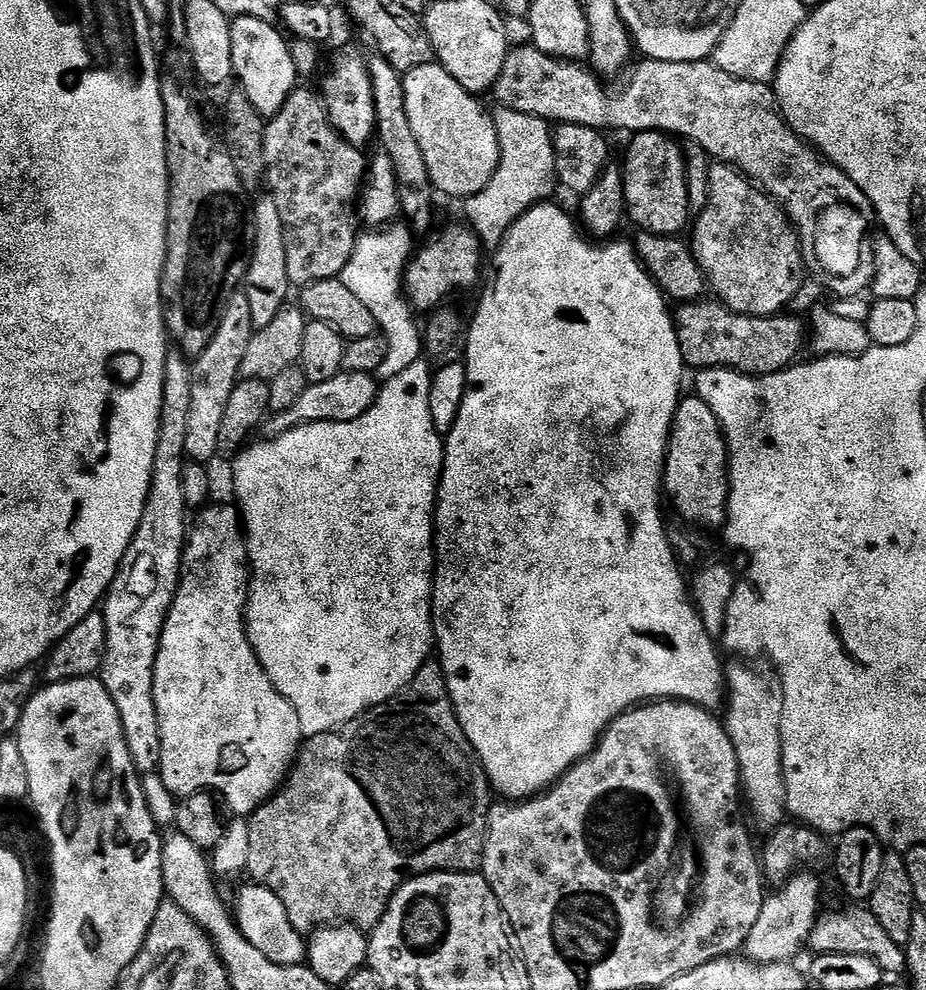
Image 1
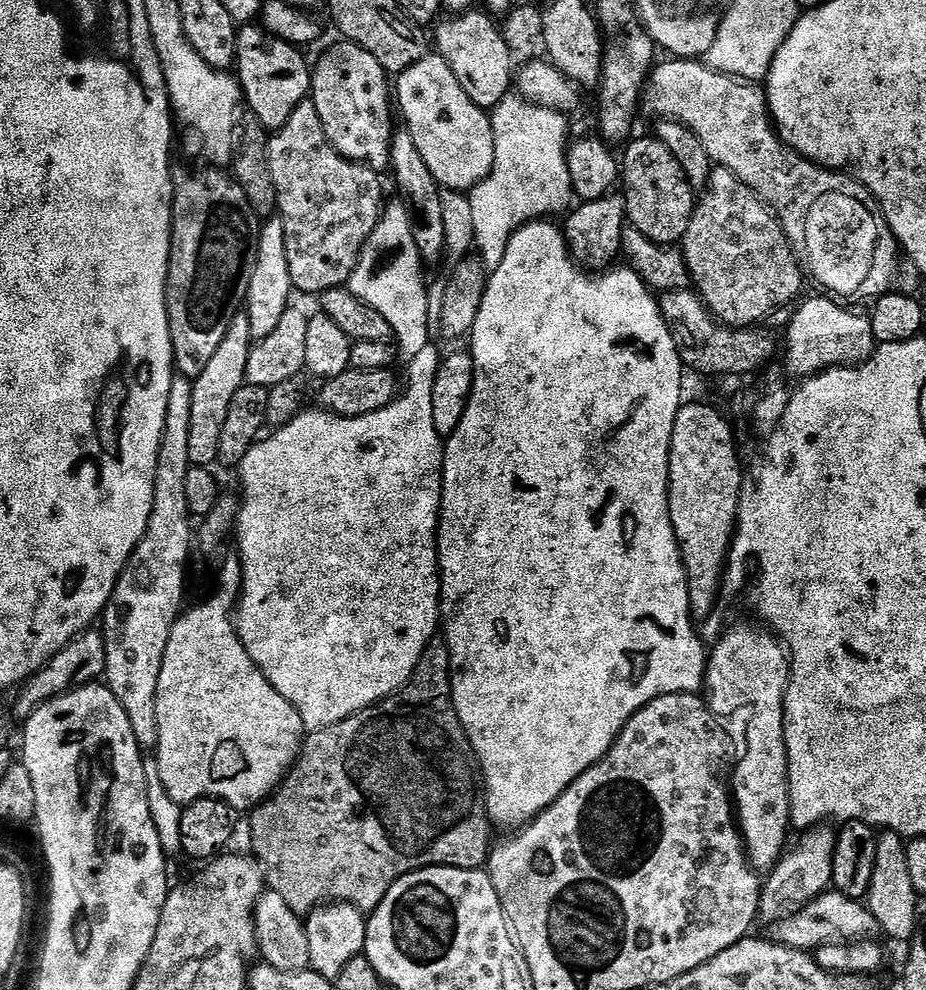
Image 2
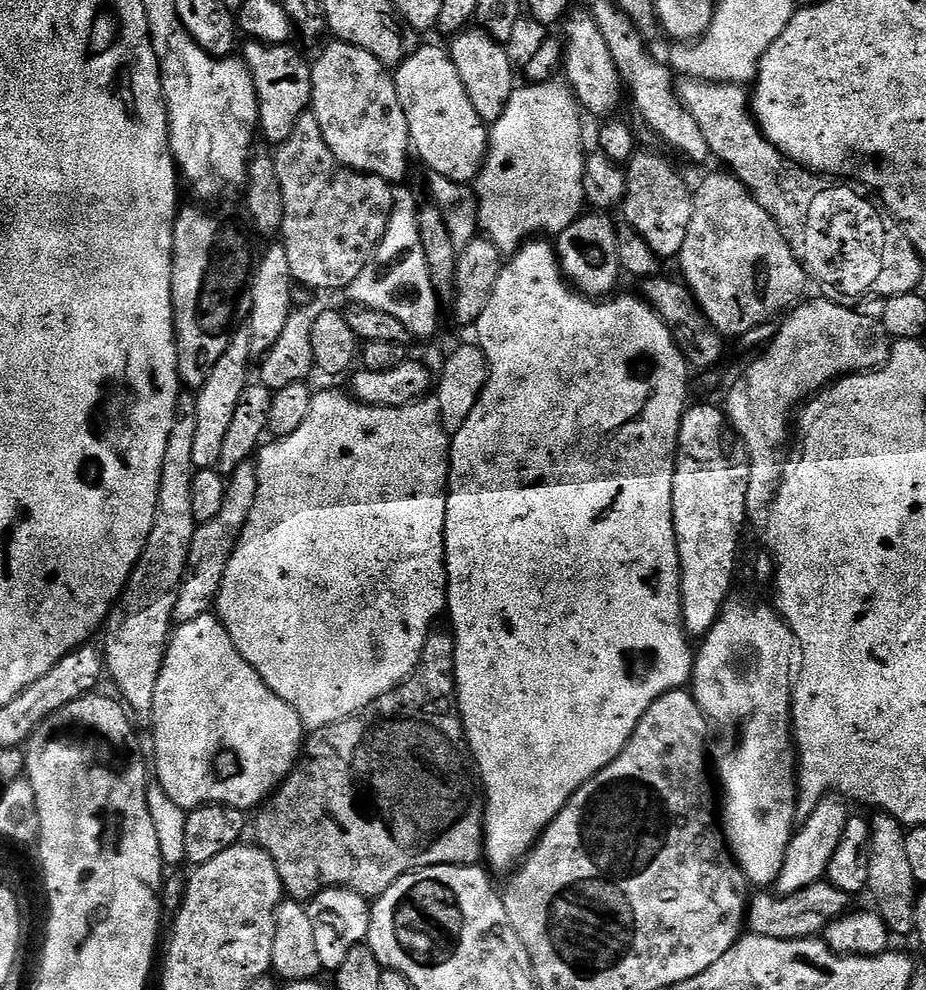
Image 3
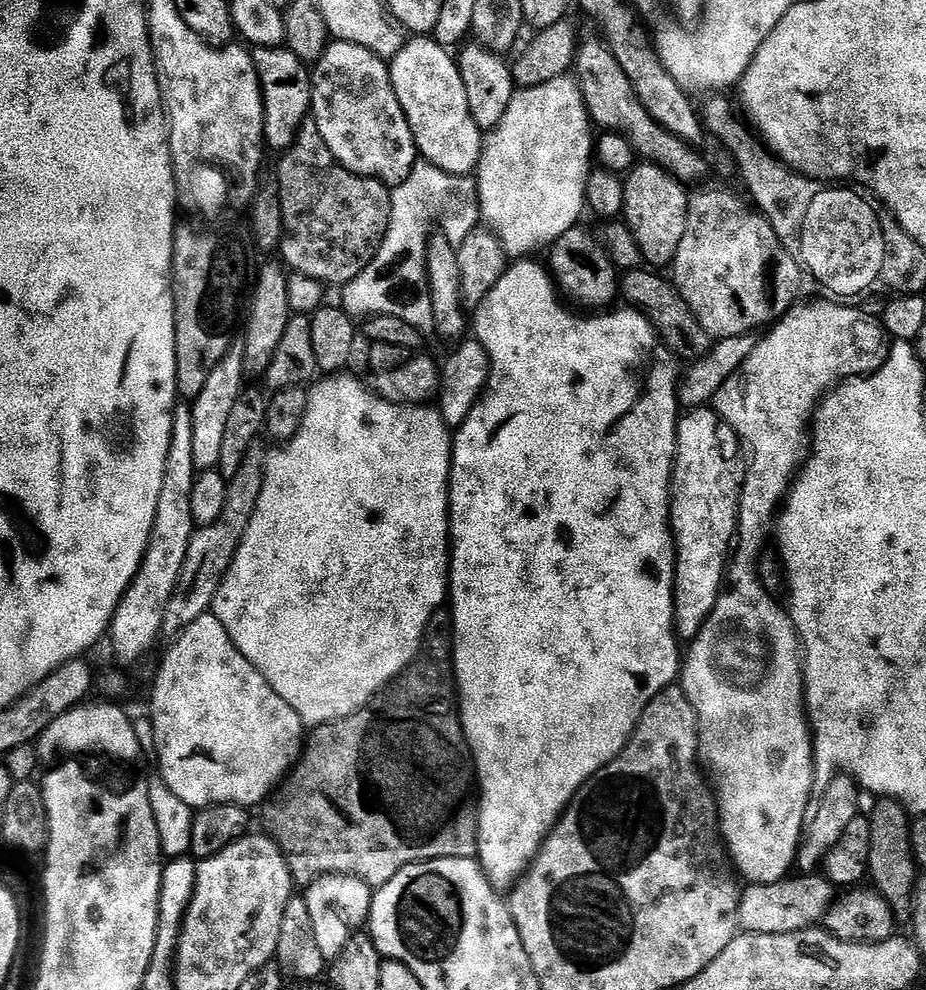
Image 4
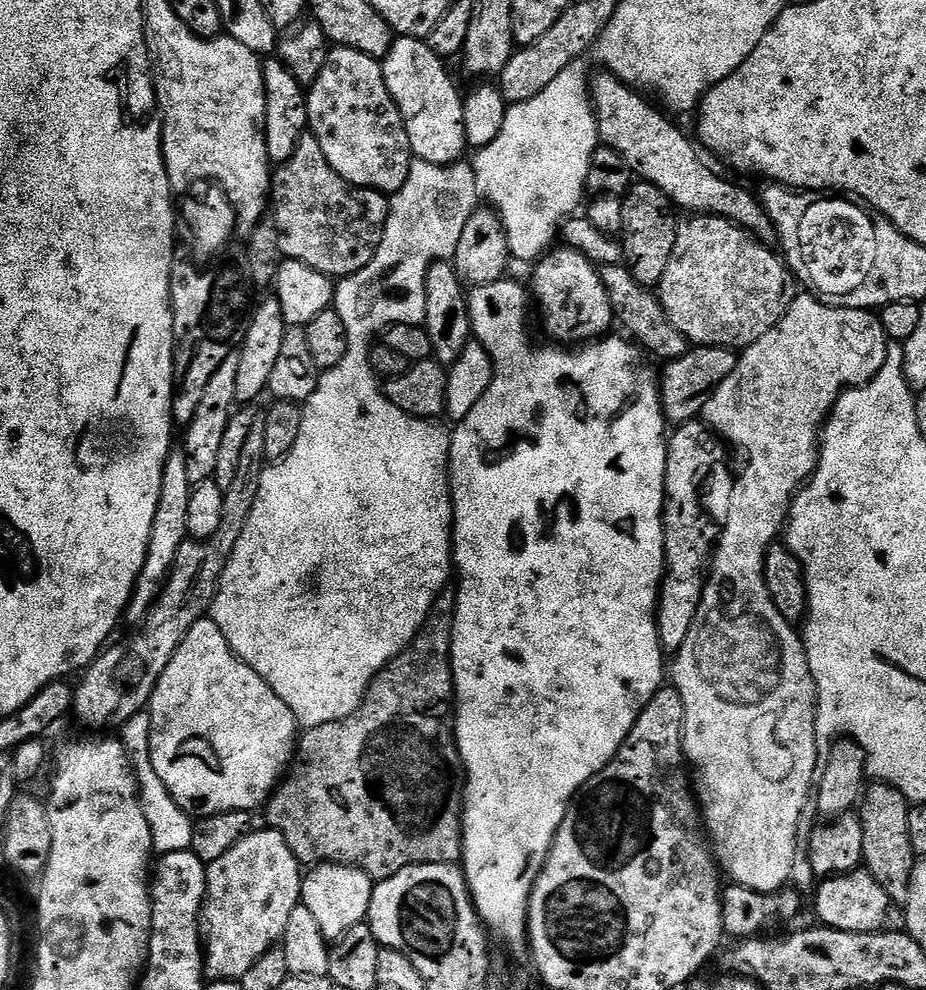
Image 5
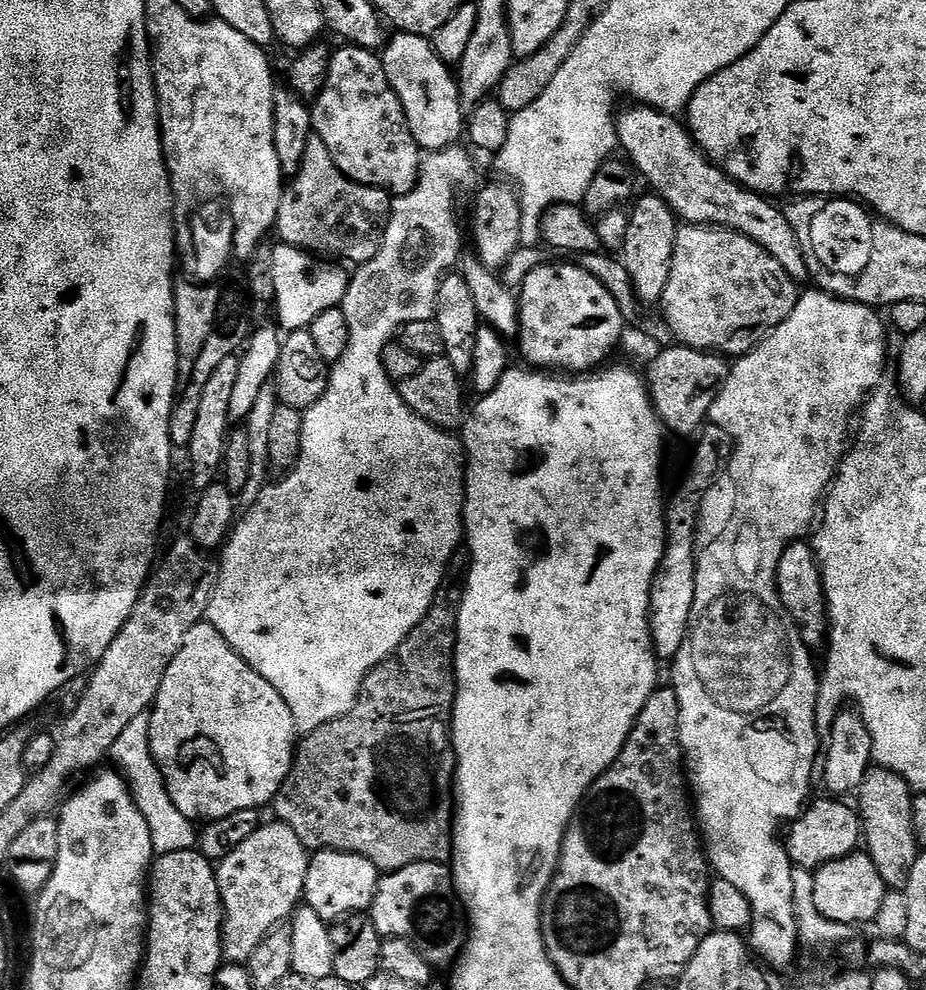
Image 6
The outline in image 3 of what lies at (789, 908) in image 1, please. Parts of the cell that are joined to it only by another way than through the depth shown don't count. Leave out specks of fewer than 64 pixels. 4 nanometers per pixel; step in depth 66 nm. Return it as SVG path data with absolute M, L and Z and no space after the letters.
M829 794L818 802L818 806L814 806L814 810L793 831L782 870L774 885L779 895L789 896L801 892L806 886L821 883L827 877L830 858L834 858L834 850L838 850L838 842L842 842L842 830L846 830L850 815L847 806L849 807L839 795Z

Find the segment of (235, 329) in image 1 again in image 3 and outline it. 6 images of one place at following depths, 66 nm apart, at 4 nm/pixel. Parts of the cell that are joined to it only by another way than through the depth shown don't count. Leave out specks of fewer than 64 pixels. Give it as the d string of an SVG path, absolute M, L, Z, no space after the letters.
M237 331L232 337L230 346L222 358L214 366L214 370L206 378L206 382L195 393L196 397L196 421L194 422L194 466L197 470L201 468L215 468L218 457L222 455L222 442L226 438L226 429L230 426L231 419L234 418L234 410L238 407L238 398L242 398L242 390L250 383L248 377L248 360L253 357L250 350L250 338L247 331Z

